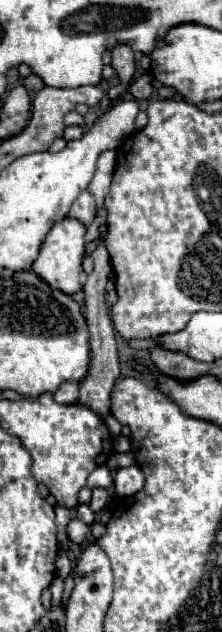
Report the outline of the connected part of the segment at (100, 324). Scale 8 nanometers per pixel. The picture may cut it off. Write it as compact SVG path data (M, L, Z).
M101 236L101 246L93 252L93 262L95 270L87 276L87 284L83 286L87 308L85 308L85 320L89 328L89 350L91 350L91 360L89 360L89 370L87 376L81 380L81 390L79 390L79 404L89 406L93 412L97 412L101 418L109 414L109 394L115 384L115 378L119 376L119 356L117 356L117 346L115 346L115 330L107 314L107 304L105 304L105 286L109 282L111 274L111 262L109 254L105 248L105 236Z

